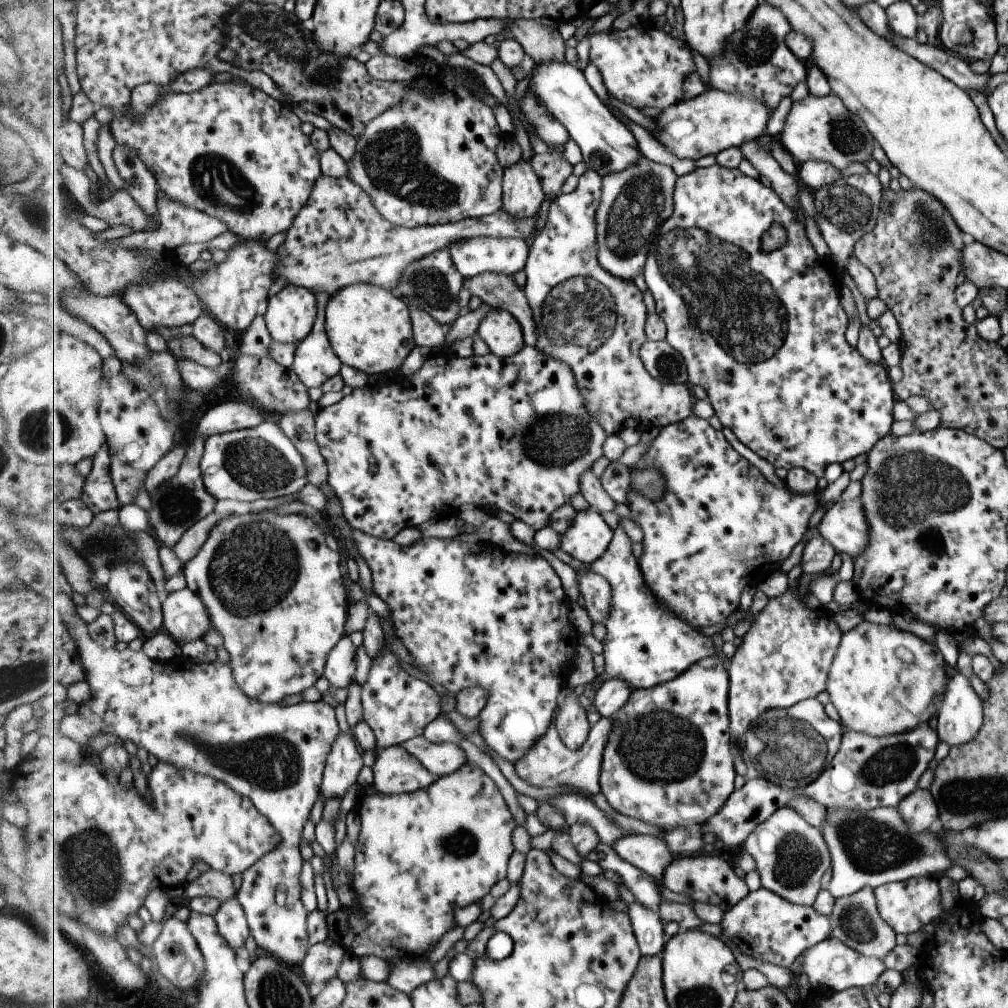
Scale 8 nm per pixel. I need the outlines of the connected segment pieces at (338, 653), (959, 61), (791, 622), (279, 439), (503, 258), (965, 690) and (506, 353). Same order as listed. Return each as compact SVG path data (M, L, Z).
M345 636L331 652L324 674L330 686L347 689L349 684L355 681L358 670L357 650L358 647L351 642L349 636Z
M893 34L893 45L905 52L908 56L915 58L924 66L935 70L943 78L953 82L958 88L967 91L986 92L986 85L991 74L976 74L971 70L967 61L957 54L947 52L944 48L929 46L929 44L918 44L913 39L899 37Z
M828 570L816 576L805 572L799 580L796 589L789 589L786 594L771 598L765 608L753 616L750 629L743 636L742 643L729 662L730 674L730 718L732 721L732 742L739 744L743 749L741 738L750 730L755 721L770 709L790 709L795 704L817 696L826 689L827 668L837 653L837 642L841 632L829 615L821 618L806 605L804 599L810 594L811 580L814 577L829 575Z
M275 418L251 429L211 436L206 440L201 469L206 490L216 500L251 502L297 495L310 483L306 458Z
M474 237L460 241L449 248L455 265L464 279L486 273L505 274L512 277L524 271L530 258L531 249L525 240L517 238Z
M955 672L948 678L936 720L933 730L938 740L949 747L973 739L982 722L982 700L972 690L967 676Z
M492 309L483 320L478 334L490 353L502 358L515 357L526 347L522 324L510 311L504 309Z

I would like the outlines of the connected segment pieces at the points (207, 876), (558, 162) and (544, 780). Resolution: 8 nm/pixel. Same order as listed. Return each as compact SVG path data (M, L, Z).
M210 869L197 880L187 883L184 886L184 893L191 900L214 897L225 903L235 899L238 891L235 890L235 884L230 875Z
M553 151L551 154L537 154L531 160L535 172L542 180L546 194L559 196L567 178L574 174L574 166L567 162L561 152Z
M598 716L594 718L590 738L580 750L568 748L561 739L552 721L552 728L516 766L516 774L525 783L537 788L557 788L571 786L588 792L590 795L602 794L600 775L602 772L604 751L613 729L614 718Z

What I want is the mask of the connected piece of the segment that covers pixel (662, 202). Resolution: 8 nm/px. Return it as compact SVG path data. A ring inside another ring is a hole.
M644 155L630 168L602 178L602 202L597 210L598 260L601 267L623 281L634 282L639 274L645 274L649 257L654 255L655 244L664 232L663 226L674 214L674 193L679 174L673 167L663 165Z

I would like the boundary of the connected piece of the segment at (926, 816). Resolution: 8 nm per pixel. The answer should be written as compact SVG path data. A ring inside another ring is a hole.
M917 788L896 806L901 819L912 831L925 831L938 819L937 810L927 789Z

